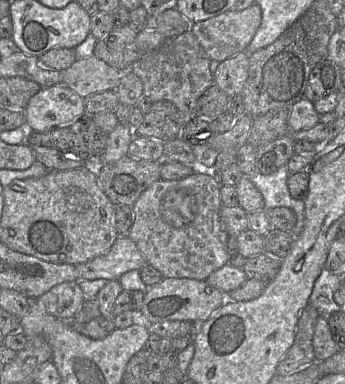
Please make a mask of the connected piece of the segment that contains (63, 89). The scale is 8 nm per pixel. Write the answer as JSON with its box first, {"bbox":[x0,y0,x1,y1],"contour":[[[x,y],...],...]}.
{"bbox":[25,86,84,132],"contour":[[[67,86],[41,87],[25,108],[29,132],[47,132],[84,115],[84,99]]]}

